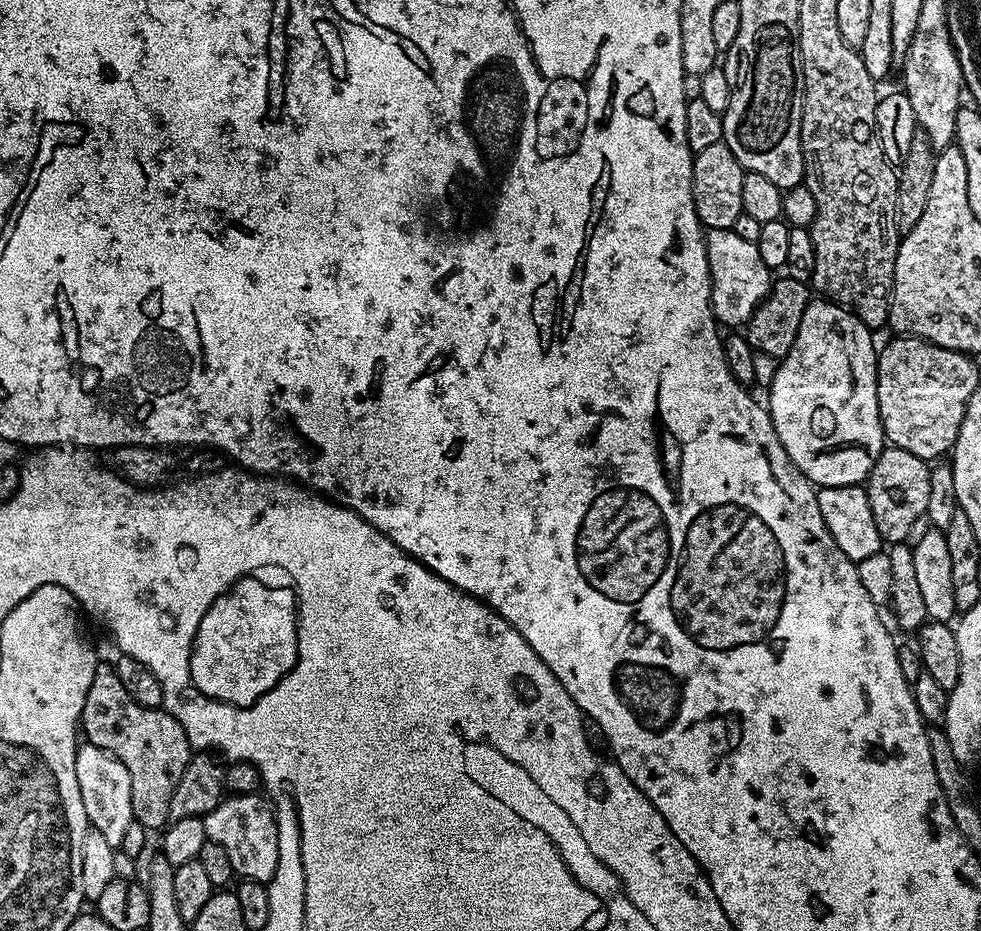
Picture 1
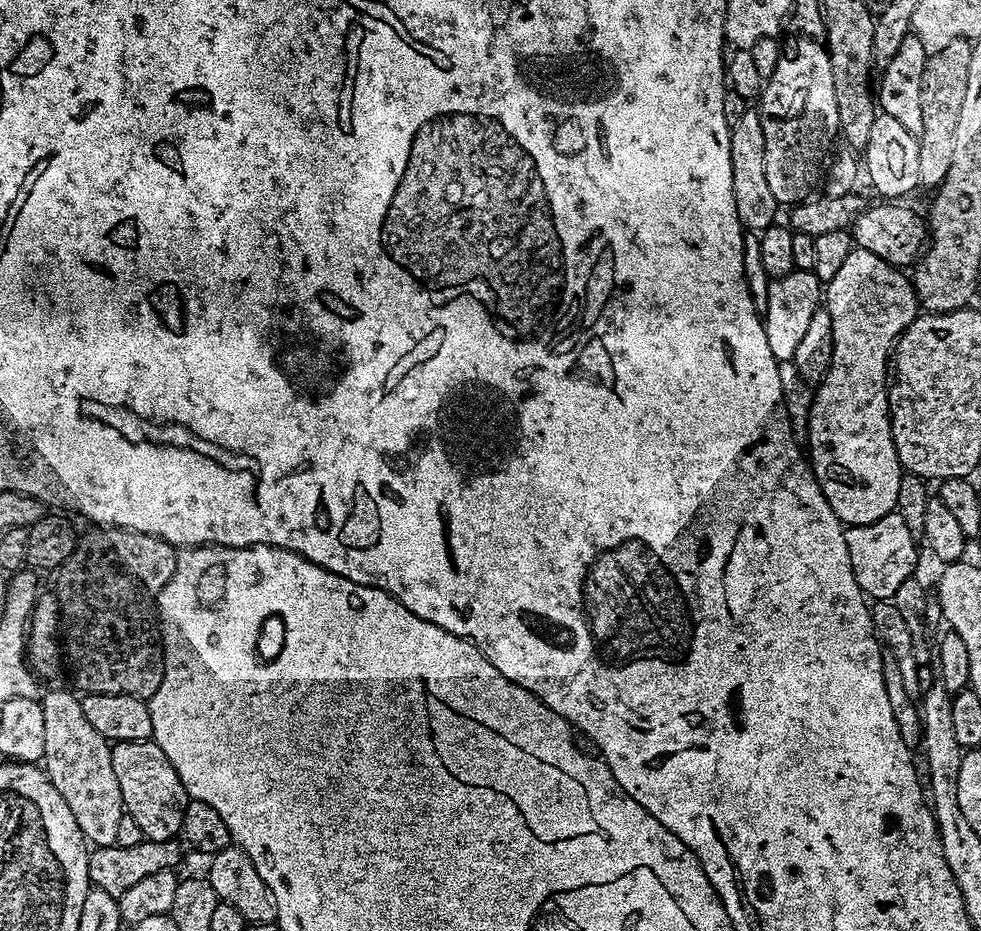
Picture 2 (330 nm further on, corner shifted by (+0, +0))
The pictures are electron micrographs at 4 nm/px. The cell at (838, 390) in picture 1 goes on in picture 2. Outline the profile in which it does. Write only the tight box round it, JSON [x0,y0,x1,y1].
[806,247,918,526]

